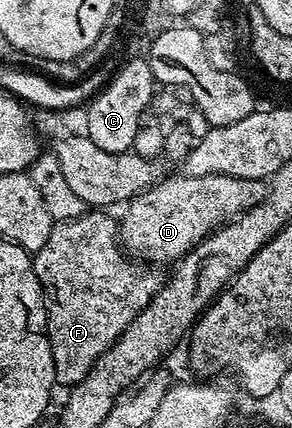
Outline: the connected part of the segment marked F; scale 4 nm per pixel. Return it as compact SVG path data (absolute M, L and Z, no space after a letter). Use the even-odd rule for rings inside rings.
M87 210L75 220L60 220L52 227L49 242L34 253L35 273L47 306L47 337L51 343L56 385L74 386L80 384L85 374L117 342L119 335L137 318L137 314L157 294L161 283L156 269L151 266L140 267L125 255L117 235L116 217L106 216L103 210Z

